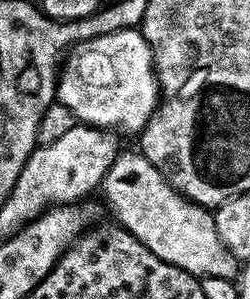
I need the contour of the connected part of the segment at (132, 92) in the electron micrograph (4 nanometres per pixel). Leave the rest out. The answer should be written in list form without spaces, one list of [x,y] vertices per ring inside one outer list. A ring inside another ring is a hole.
[[[139,29],[115,31],[112,35],[102,35],[90,42],[80,42],[70,48],[69,54],[58,72],[58,102],[66,105],[75,114],[76,120],[92,127],[118,129],[123,123],[131,123],[131,133],[142,132],[146,124],[143,119],[143,111],[147,111],[147,107],[157,106],[157,103],[152,101],[151,95],[158,99],[161,95],[159,87],[151,87],[151,82],[156,79],[155,71],[147,71],[147,66],[152,63],[151,47],[145,42],[143,32]],[[83,75],[91,75],[91,83],[87,83],[87,79],[83,79]],[[83,83],[87,83],[87,87],[91,87],[91,95],[79,95],[79,87],[83,87]]]

